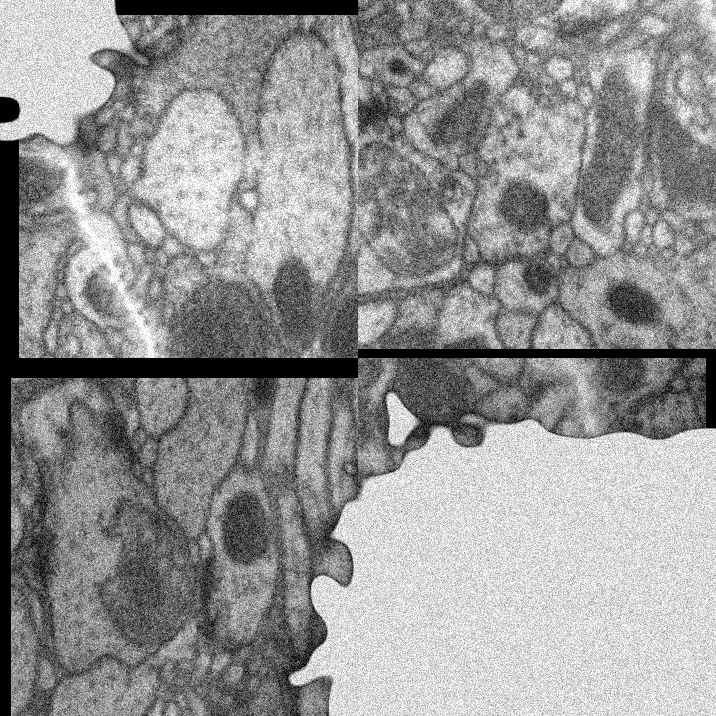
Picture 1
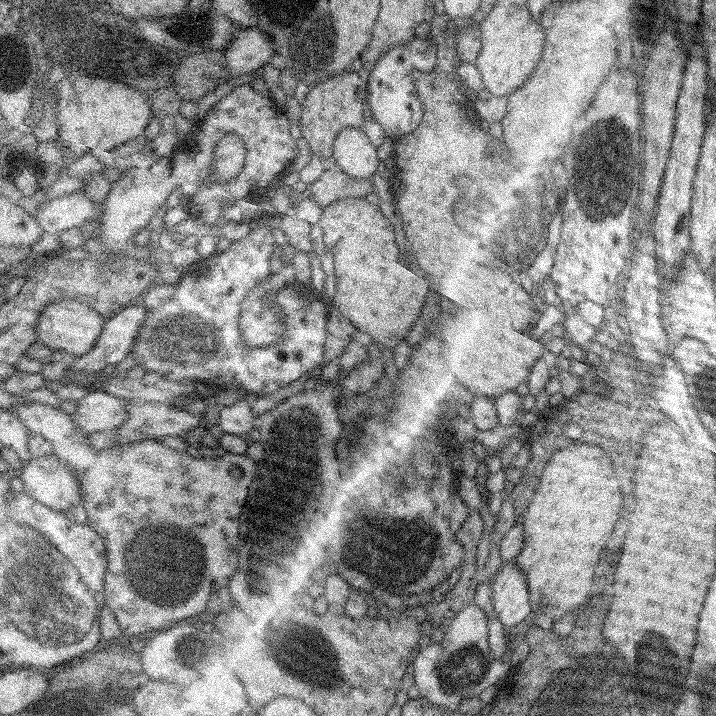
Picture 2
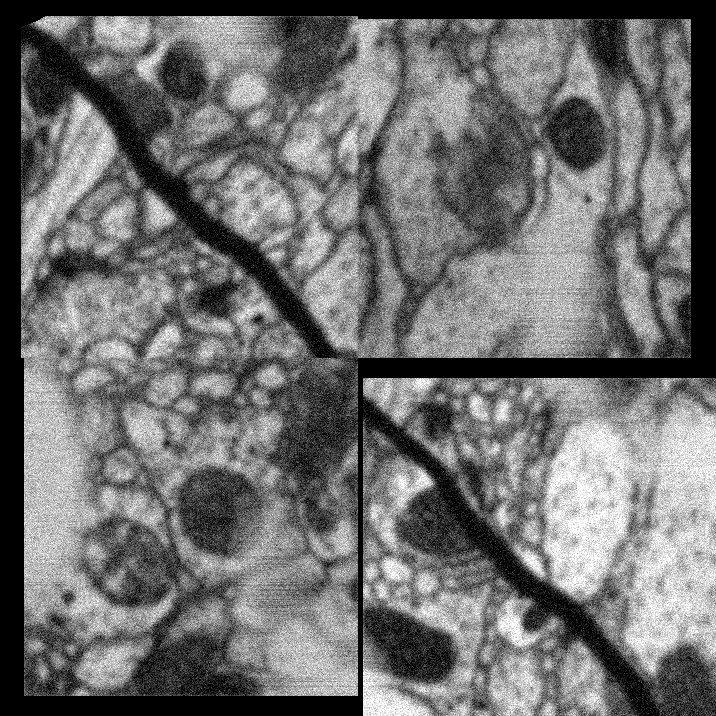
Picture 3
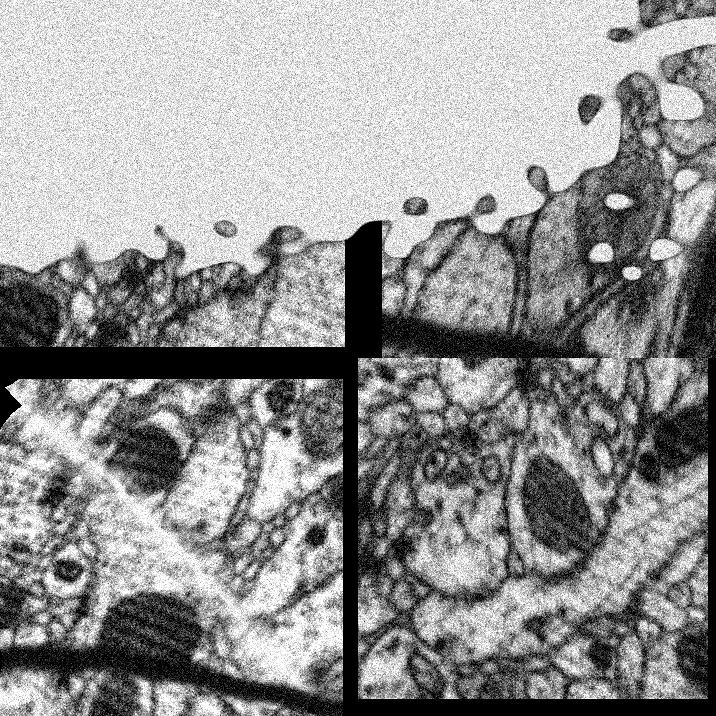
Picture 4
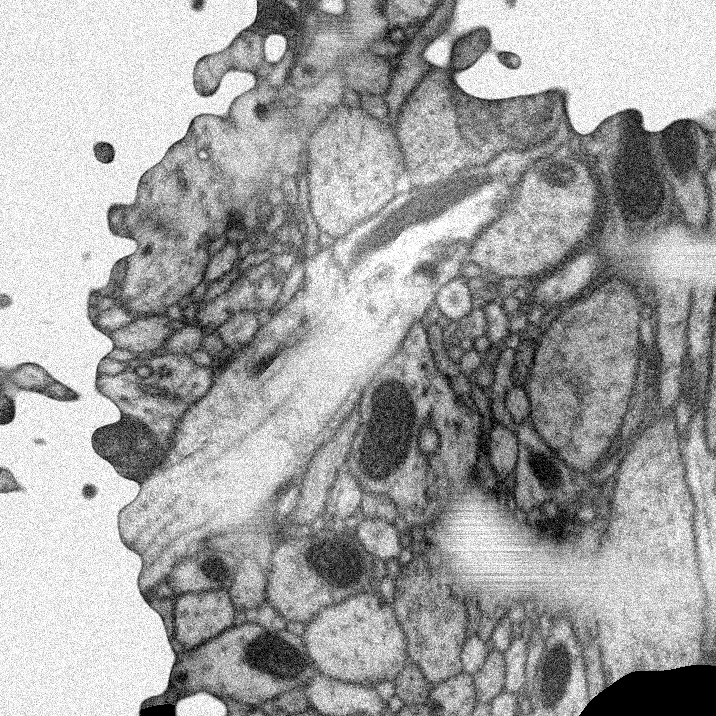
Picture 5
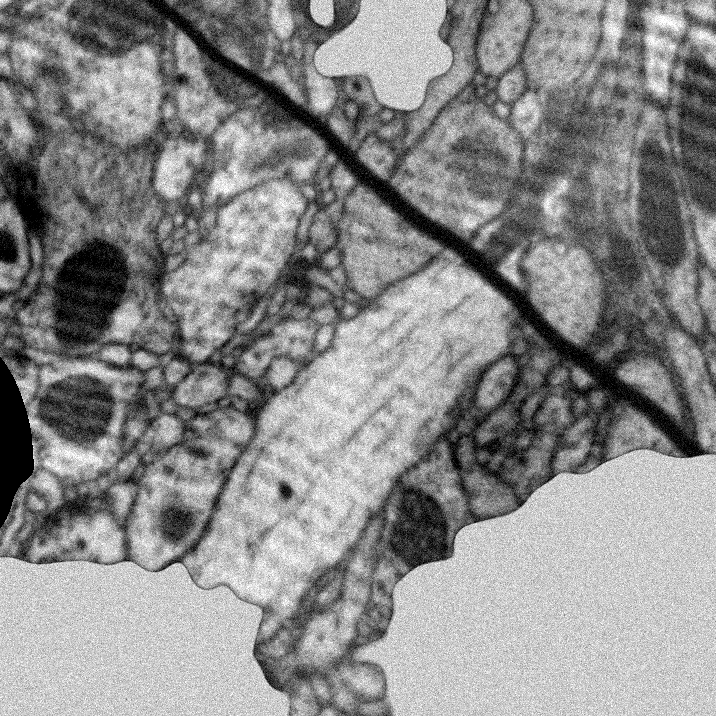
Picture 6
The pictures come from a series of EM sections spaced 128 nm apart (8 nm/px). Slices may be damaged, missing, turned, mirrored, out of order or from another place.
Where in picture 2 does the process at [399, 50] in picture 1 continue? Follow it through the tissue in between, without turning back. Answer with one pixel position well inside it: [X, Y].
[170, 516]

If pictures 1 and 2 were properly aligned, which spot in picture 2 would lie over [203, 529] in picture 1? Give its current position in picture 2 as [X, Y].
[557, 169]

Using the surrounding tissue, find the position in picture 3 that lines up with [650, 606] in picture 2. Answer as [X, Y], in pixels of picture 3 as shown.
[667, 601]

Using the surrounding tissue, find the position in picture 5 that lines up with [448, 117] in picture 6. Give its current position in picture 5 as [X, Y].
[461, 49]

